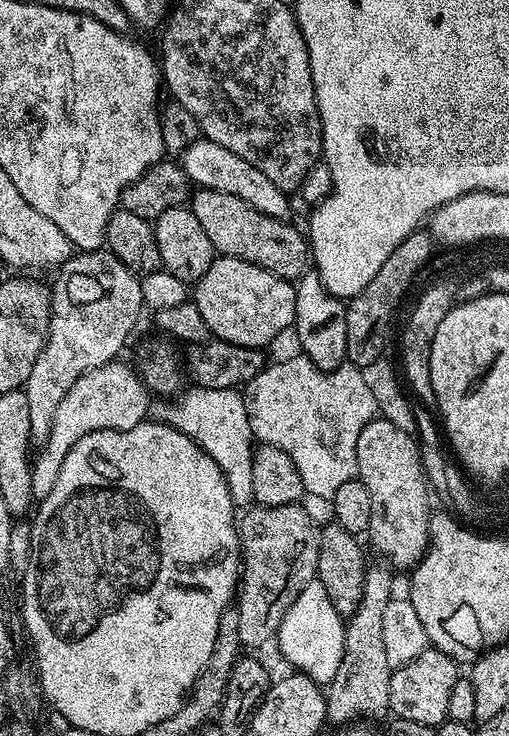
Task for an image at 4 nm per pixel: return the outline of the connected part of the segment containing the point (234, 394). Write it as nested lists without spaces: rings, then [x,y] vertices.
[[[188,386],[183,389],[182,394],[160,403],[164,404],[151,405],[151,415],[157,421],[172,425],[190,437],[198,446],[202,446],[202,450],[206,450],[206,454],[214,458],[218,470],[222,470],[233,505],[240,510],[247,509],[253,503],[254,494],[252,477],[254,437],[250,430],[250,418],[246,418],[243,395],[234,388],[210,390],[199,386]]]

